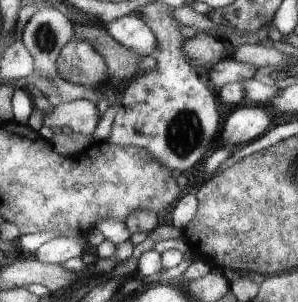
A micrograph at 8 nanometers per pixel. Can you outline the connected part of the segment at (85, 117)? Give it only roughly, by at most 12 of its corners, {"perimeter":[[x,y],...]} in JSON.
{"perimeter":[[75,99],[44,114],[42,126],[91,135],[100,118],[93,101]]}

